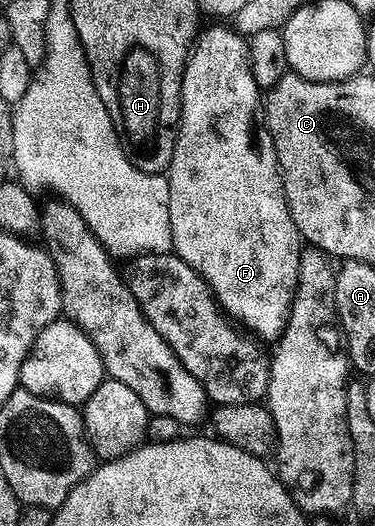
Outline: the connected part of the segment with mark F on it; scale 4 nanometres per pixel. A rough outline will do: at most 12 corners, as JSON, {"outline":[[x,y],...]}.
{"outline":[[248,41],[183,67],[171,247],[278,341],[301,237]]}

